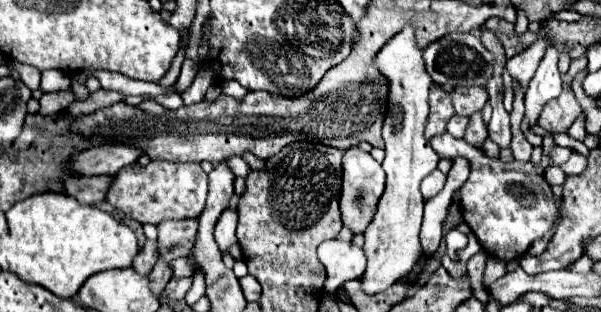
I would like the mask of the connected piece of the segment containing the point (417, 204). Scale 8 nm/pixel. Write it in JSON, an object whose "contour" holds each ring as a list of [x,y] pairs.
{"contour":[[[405,26],[399,34],[395,34],[377,54],[373,60],[373,68],[381,72],[381,76],[387,80],[389,86],[389,96],[387,96],[387,114],[383,122],[383,140],[385,140],[385,160],[383,160],[383,170],[387,174],[387,188],[379,200],[379,210],[365,230],[365,252],[367,252],[367,272],[363,274],[363,290],[367,294],[379,294],[385,288],[389,288],[395,280],[403,278],[405,274],[411,272],[419,256],[423,254],[421,244],[419,244],[419,230],[423,222],[423,196],[421,196],[421,180],[431,174],[437,168],[439,154],[429,146],[429,140],[425,138],[425,124],[429,116],[429,88],[433,84],[431,76],[427,74],[423,52],[415,42],[415,26]]]}

